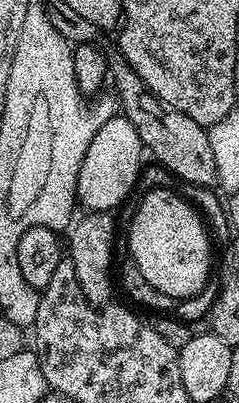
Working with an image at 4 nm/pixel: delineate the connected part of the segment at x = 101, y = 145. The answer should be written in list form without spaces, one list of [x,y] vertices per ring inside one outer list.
[[[116,113],[109,121],[105,121],[105,125],[101,125],[101,129],[97,129],[93,141],[89,141],[89,149],[85,149],[75,190],[78,206],[87,207],[83,209],[88,212],[114,212],[114,207],[121,206],[127,194],[136,190],[139,173],[144,166],[145,148],[141,137],[137,137],[137,129],[133,129],[133,121],[129,121],[122,113]]]

